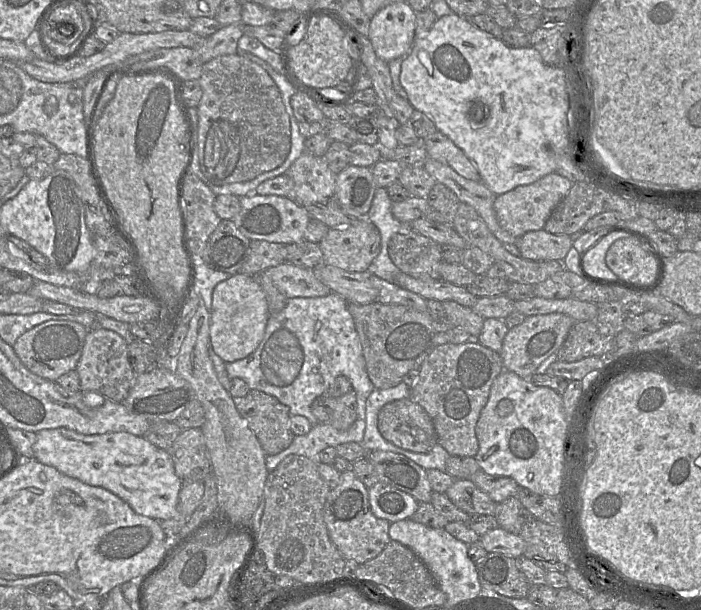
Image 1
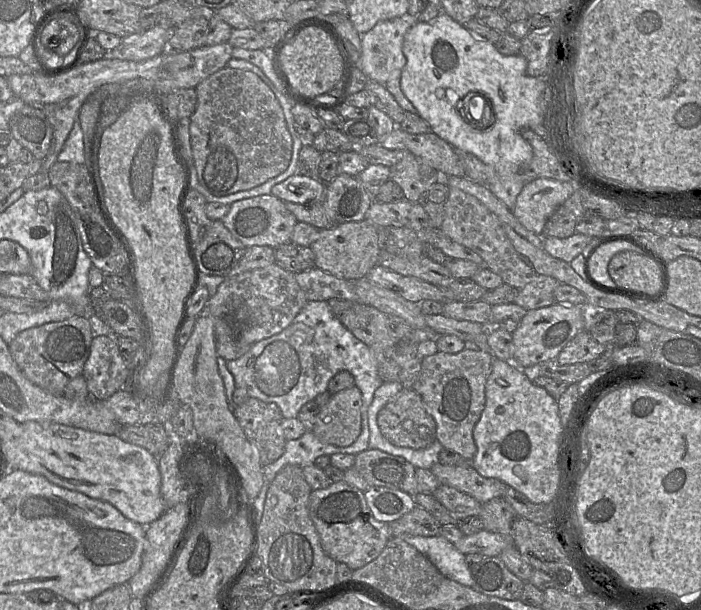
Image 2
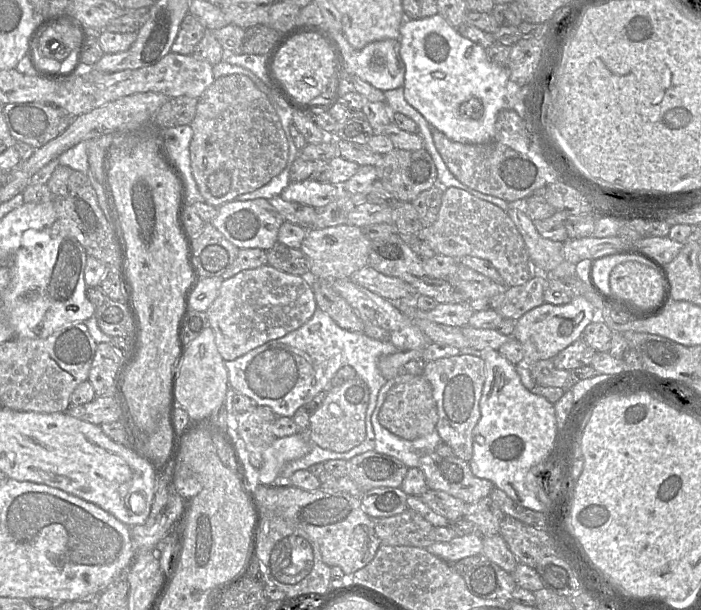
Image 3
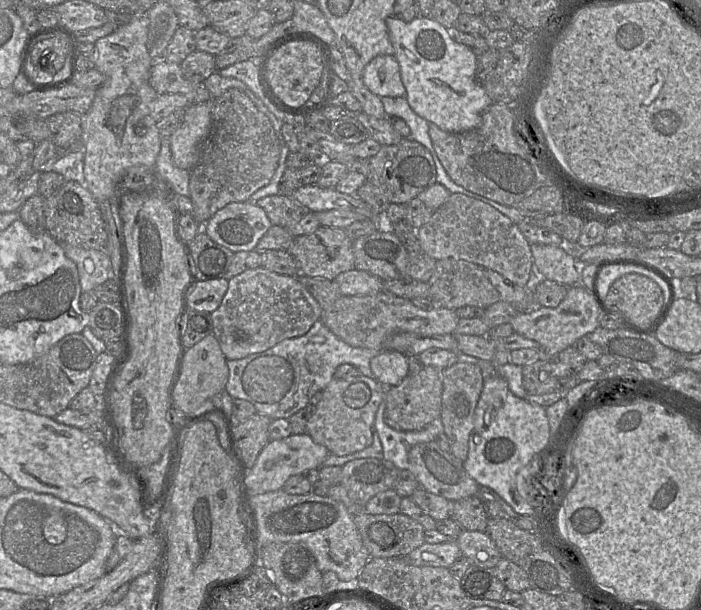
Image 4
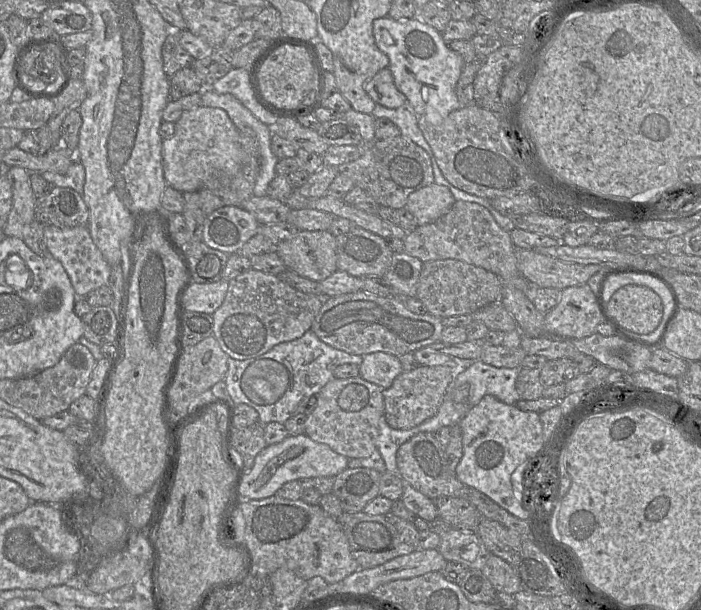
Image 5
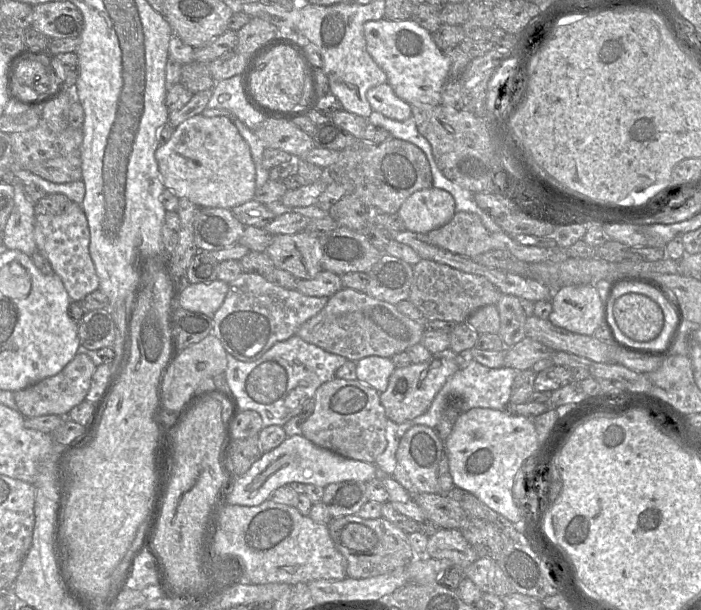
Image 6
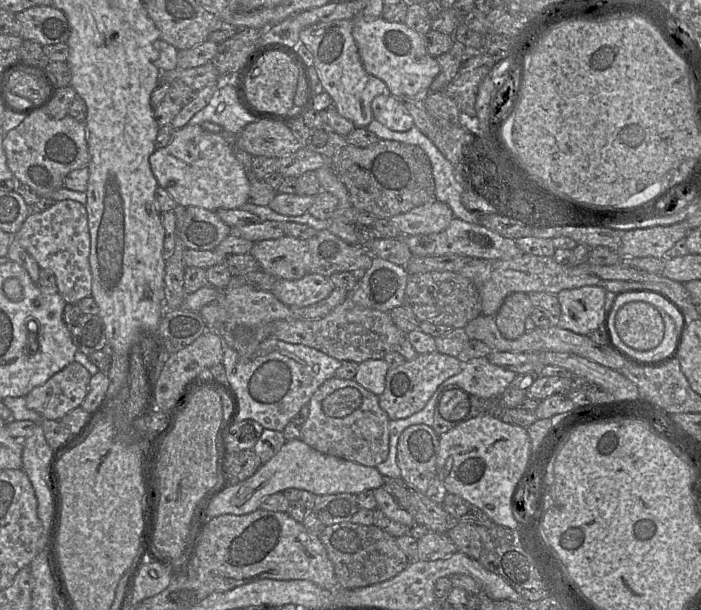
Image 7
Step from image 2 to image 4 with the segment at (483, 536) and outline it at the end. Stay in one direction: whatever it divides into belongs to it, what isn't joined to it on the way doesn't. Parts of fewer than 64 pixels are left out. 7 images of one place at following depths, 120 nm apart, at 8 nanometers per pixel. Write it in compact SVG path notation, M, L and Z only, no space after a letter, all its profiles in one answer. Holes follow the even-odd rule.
M449 539L447 542L436 544L425 542L418 548L411 551L408 555L398 557L406 557L409 563L415 566L434 566L449 568L457 559L461 557L461 550L455 539Z

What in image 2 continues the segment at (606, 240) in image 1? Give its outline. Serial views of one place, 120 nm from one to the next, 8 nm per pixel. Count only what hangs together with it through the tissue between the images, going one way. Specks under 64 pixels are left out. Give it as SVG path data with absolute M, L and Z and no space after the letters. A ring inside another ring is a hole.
M625 241L603 244L593 253L588 262L589 273L593 281L606 289L614 289L613 286L616 284L608 273L608 264L615 254L622 251L639 253L634 245Z

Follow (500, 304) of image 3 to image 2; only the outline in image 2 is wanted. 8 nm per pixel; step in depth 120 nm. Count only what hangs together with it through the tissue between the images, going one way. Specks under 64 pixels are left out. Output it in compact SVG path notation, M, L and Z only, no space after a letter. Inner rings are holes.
M536 275L534 279L519 289L514 303L527 311L550 306L555 303L554 291L561 284L547 275Z

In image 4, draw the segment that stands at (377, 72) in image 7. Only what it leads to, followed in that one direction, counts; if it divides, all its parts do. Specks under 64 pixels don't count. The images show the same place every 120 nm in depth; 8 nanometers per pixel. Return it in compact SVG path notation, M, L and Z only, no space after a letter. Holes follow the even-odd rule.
M393 15L386 19L386 24L411 109L446 132L459 133L478 127L482 122L484 110L492 101L484 87L475 81L477 56L473 51L468 46L457 43L452 37L452 32L431 17L419 16L405 22Z

